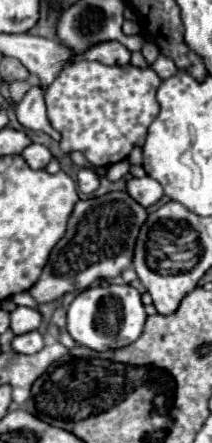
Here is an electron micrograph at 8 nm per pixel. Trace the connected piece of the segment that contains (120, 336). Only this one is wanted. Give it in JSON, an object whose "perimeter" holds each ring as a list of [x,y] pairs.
{"perimeter":[[[108,285],[90,287],[76,295],[68,307],[68,333],[78,345],[94,351],[120,349],[134,343],[144,329],[146,311],[140,301],[140,293],[130,285]]]}

